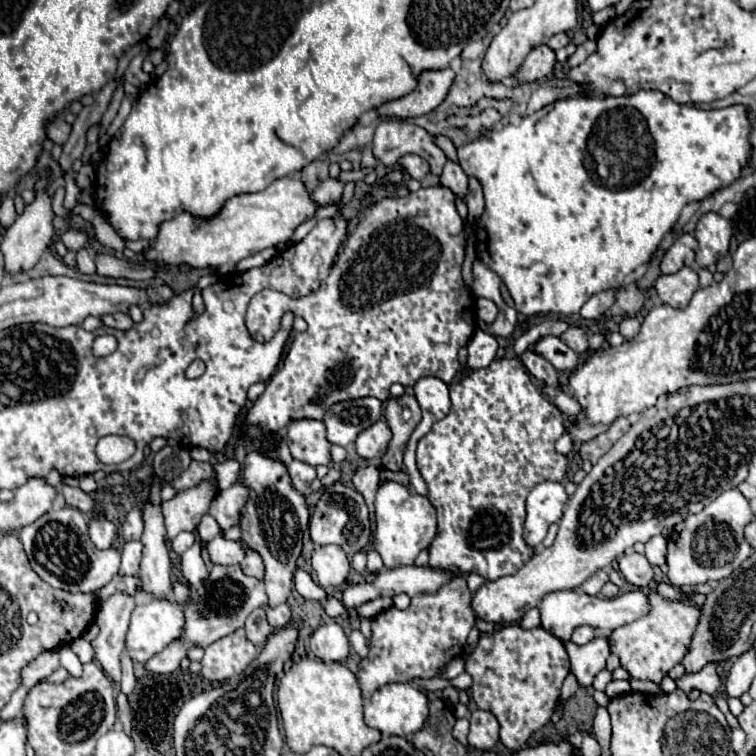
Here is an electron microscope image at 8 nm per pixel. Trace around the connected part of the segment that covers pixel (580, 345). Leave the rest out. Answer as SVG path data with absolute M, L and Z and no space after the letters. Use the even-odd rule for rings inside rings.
M571 326L567 332L563 332L559 336L571 350L575 350L577 354L583 354L587 352L589 344L587 344L587 332L583 328L577 328L577 326Z

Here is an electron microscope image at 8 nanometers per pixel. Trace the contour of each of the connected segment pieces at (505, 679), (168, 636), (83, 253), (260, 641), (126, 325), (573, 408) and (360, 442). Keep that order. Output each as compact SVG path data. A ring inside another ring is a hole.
M511 624L511 626L505 626L493 634L489 634L489 636L481 636L475 650L467 658L465 670L473 676L471 696L473 696L475 704L481 710L487 710L497 718L501 742L509 750L521 750L525 746L527 738L551 720L553 706L559 696L561 684L569 674L569 656L565 652L563 642L557 640L551 632L547 632L539 626L525 630L519 624Z
M151 600L147 604L141 604L131 614L131 626L125 638L125 648L133 662L147 662L151 656L161 652L169 642L177 640L183 632L183 610L179 604L171 600Z
M87 248L77 252L77 268L83 274L95 274L95 260L93 260L93 254Z
M257 608L249 614L247 622L245 622L245 632L247 632L247 638L255 644L255 646L263 646L267 636L271 634L271 626L265 618L265 610L263 608Z
M123 312L101 316L101 320L103 320L105 326L109 326L109 328L117 328L117 330L129 330L129 328L133 328L133 324L135 324L135 322L133 322L127 314L123 314Z
M545 386L545 394L555 402L555 406L567 416L567 420L569 418L573 418L579 410L581 410L581 404L577 404L577 400L573 400L567 392L563 392L563 390L555 390L555 388L549 388L549 386Z
M379 420L377 424L373 424L371 428L363 430L357 436L357 454L365 460L373 460L373 458L381 458L387 452L387 444L391 440L391 430L387 426L385 420Z

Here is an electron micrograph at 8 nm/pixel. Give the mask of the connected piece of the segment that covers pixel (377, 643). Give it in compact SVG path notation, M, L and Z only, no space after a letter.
M455 578L437 594L421 594L411 598L407 610L391 606L371 620L371 646L369 656L359 664L357 680L361 694L367 700L377 688L389 682L411 682L415 678L435 678L467 644L469 630L475 624L471 608L473 594L465 578Z

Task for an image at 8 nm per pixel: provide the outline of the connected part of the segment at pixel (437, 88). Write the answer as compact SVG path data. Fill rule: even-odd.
M451 68L437 70L425 70L417 78L417 88L397 100L389 100L379 108L379 116L397 116L397 118L415 118L421 114L429 114L433 108L437 108L451 84L453 84L455 72Z

